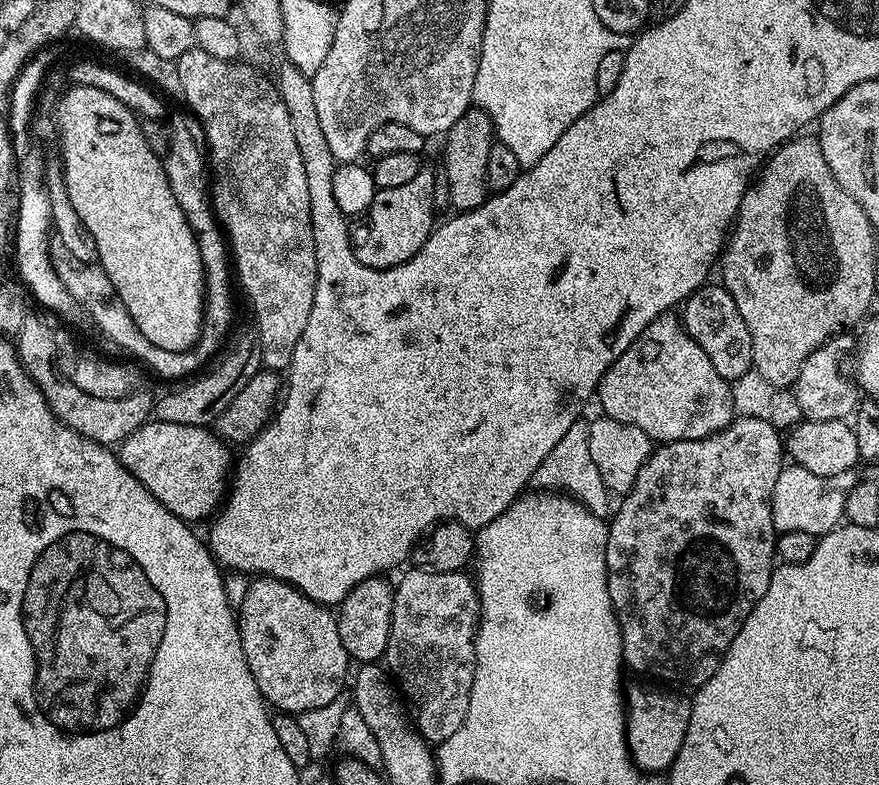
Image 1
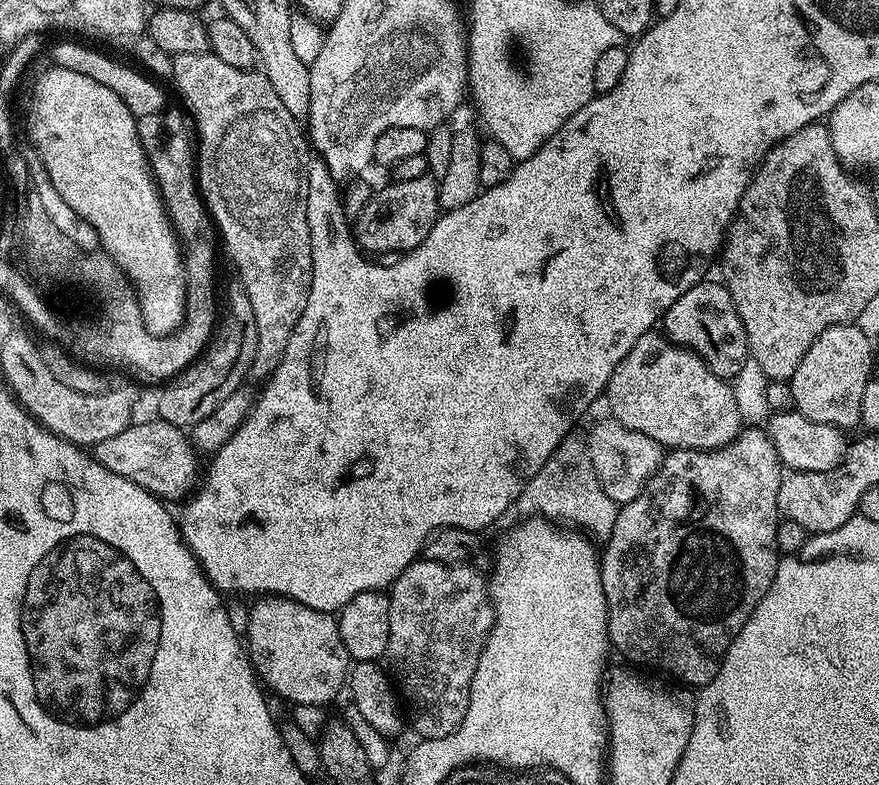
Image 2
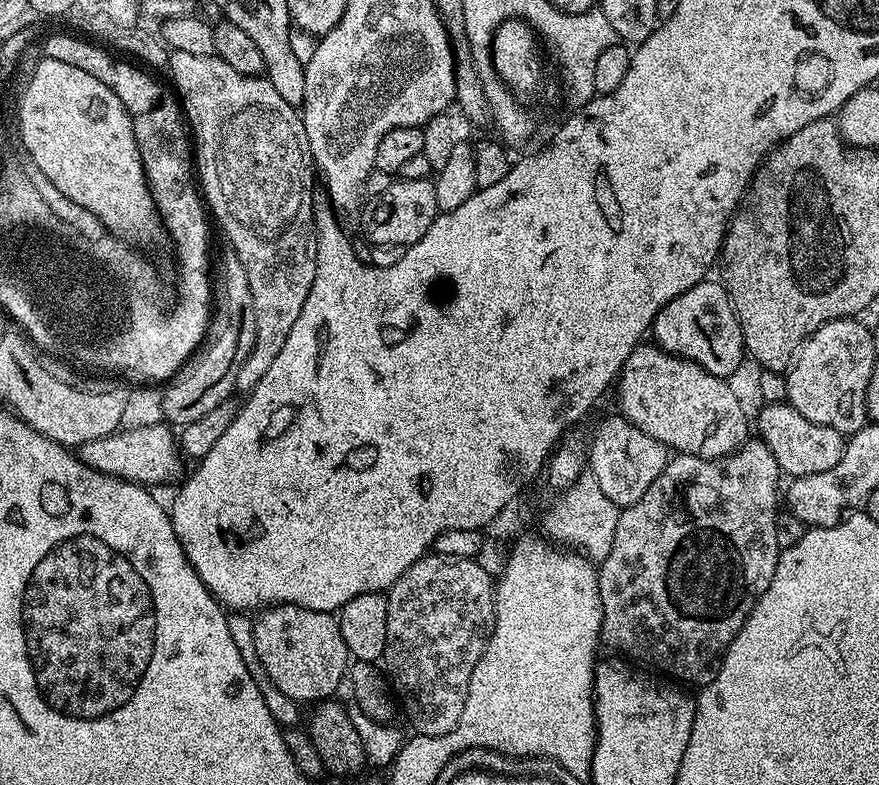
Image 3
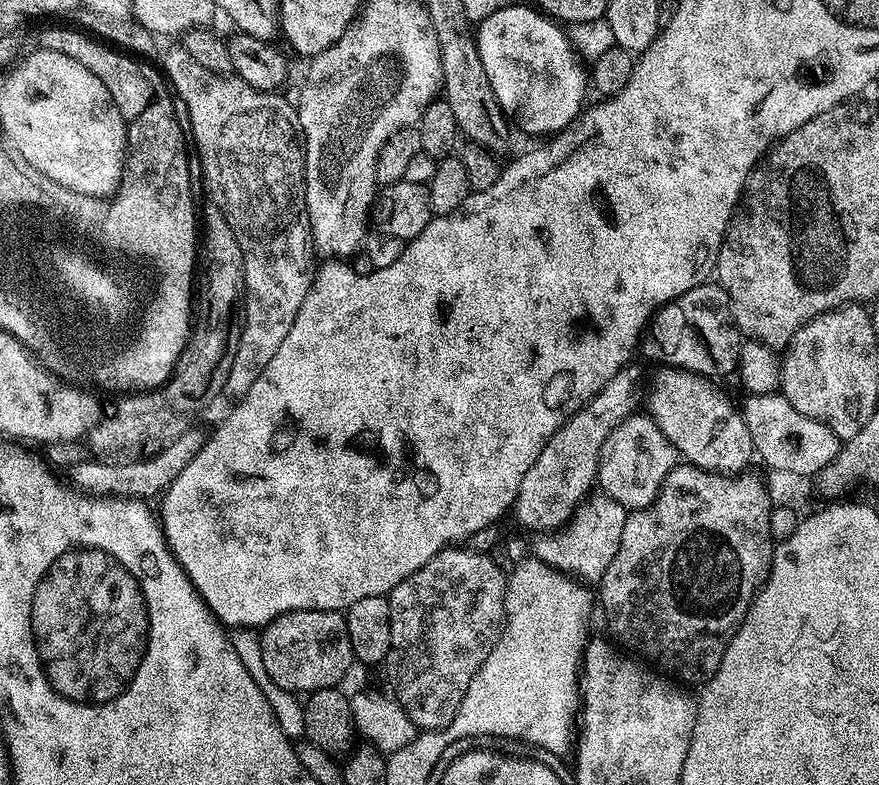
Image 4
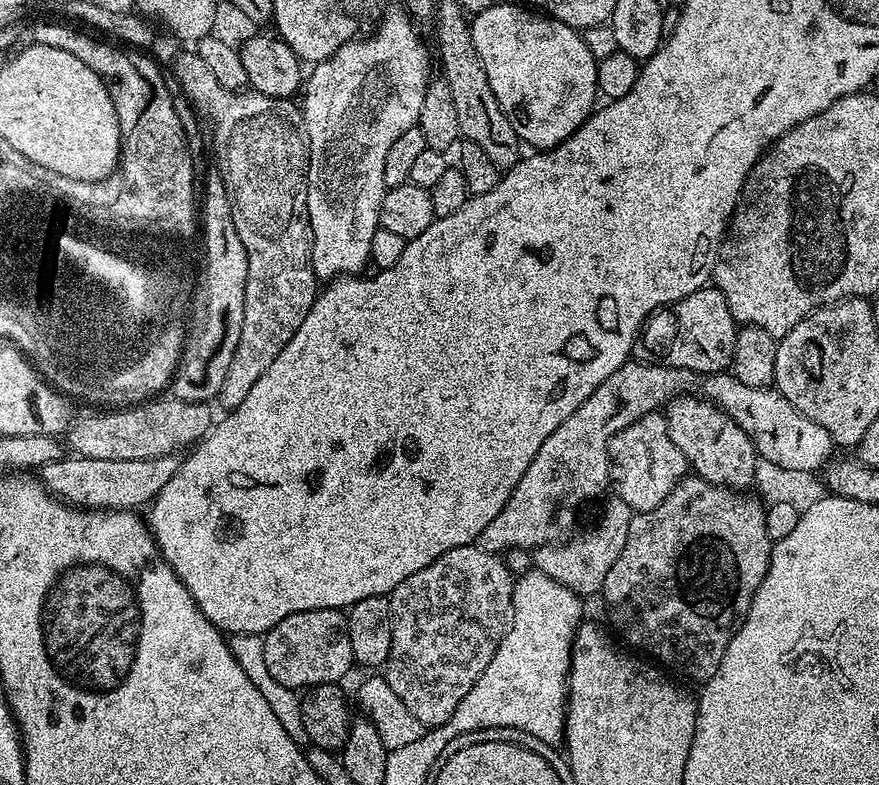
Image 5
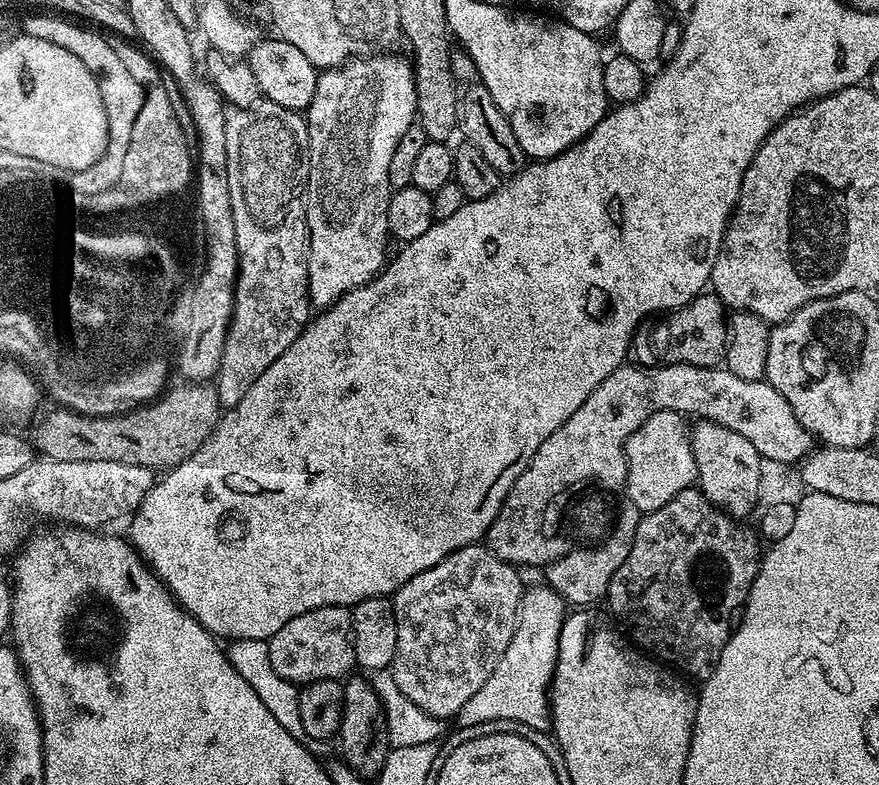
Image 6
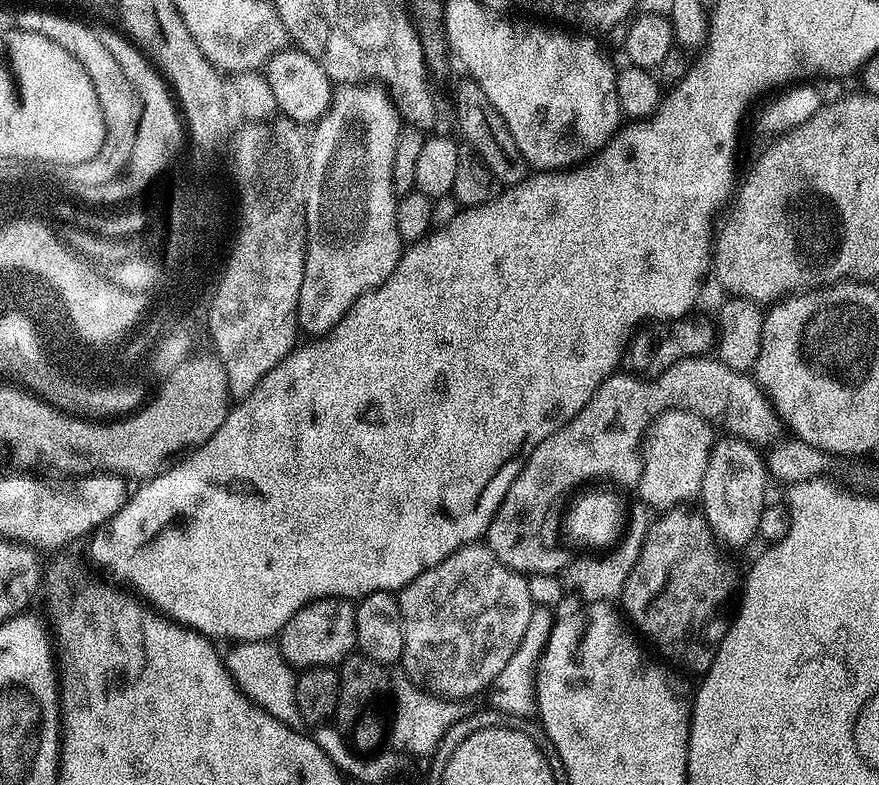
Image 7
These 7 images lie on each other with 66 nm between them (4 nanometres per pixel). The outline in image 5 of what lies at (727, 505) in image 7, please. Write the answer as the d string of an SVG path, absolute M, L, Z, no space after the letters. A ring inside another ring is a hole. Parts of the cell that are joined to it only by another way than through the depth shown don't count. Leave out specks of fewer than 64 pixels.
M680 396L677 400L667 401L668 433L674 446L682 450L695 475L711 484L723 484L726 488L737 490L747 489L755 478L758 461L756 447L752 445L742 426L738 426L734 418L727 416L720 405L697 396Z

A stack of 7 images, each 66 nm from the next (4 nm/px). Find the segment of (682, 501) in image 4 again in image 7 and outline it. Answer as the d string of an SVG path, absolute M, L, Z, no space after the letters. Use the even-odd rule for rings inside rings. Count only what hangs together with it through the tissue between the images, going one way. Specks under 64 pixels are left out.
M677 506L661 511L657 515L660 517L657 520L655 517L649 523L642 550L638 554L638 562L634 562L634 570L630 570L626 578L624 588L618 597L618 604L623 615L630 621L631 627L645 641L648 639L665 656L663 659L669 665L703 674L714 662L716 649L728 633L728 603L735 592L737 595L738 580L736 584L736 568L724 557L725 549L712 532L703 511L691 512L690 509L688 506Z

